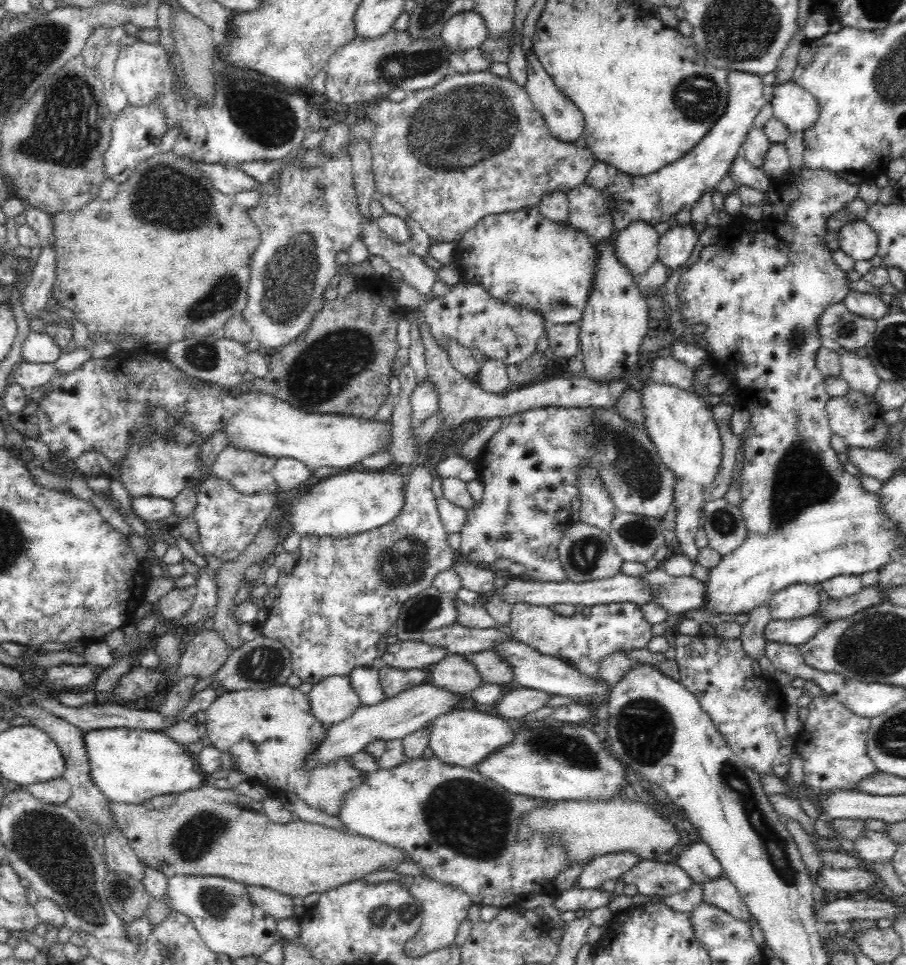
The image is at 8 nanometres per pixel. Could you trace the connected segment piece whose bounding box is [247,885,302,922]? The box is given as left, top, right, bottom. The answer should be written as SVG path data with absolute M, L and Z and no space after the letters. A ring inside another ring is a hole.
M247 886L247 891L251 896L252 902L270 914L275 921L293 919L299 921L302 916L296 915L292 897L287 894L276 892L271 888L259 886Z

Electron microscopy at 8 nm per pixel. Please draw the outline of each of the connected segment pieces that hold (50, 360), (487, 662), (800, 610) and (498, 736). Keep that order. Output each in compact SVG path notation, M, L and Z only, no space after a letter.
M30 332L21 348L20 364L53 364L61 351L45 332Z
M484 650L462 654L462 659L474 665L482 683L501 685L512 682L513 674L510 665L504 659L500 659L494 651Z
M794 584L778 591L769 600L770 620L792 620L814 615L820 602L812 584Z
M475 708L444 712L422 727L428 729L427 747L432 750L434 757L446 764L469 769L472 769L474 764L478 764L482 758L486 758L490 752L502 748L514 738L510 726L504 720L496 718L496 714L490 712L488 714L478 712Z

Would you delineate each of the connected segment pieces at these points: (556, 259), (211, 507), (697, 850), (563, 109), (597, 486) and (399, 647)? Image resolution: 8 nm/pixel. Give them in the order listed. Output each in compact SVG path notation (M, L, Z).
M539 206L520 208L512 212L491 214L480 218L456 241L456 257L460 282L478 284L485 292L501 304L532 310L543 317L546 324L580 323L585 303L591 294L590 280L594 270L596 249L593 242L582 231L566 222L552 222L540 211Z
M216 477L206 479L196 492L196 506L192 512L201 546L206 553L225 563L234 562L254 540L266 518L272 514L275 502L276 497L268 491L246 496L238 493L228 481Z
M703 841L682 848L677 865L694 883L704 884L709 880L726 877L720 861Z
M533 47L525 54L527 82L525 84L526 93L531 99L531 102L540 112L545 120L548 130L555 136L556 139L564 141L565 143L575 143L580 136L583 136L585 127L585 118L582 111L576 108L564 94L560 93L552 77L546 72L542 63L538 60Z
M586 463L579 470L579 498L580 522L608 531L618 511L592 463Z
M396 641L389 644L380 658L388 668L396 670L422 669L440 662L448 652L442 647L430 647L422 641Z

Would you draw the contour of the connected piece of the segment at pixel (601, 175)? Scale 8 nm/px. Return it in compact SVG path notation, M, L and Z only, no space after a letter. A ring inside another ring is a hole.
M727 70L728 101L724 114L714 122L714 126L702 136L702 140L690 148L682 158L675 160L648 174L648 176L631 176L611 164L598 161L587 174L585 184L609 194L617 203L611 215L616 231L624 230L631 222L643 220L653 227L664 222L672 214L678 214L684 208L691 209L692 204L708 190L728 175L728 170L735 158L741 154L741 144L748 131L754 127L754 118L768 104L764 99L764 83L760 74Z

